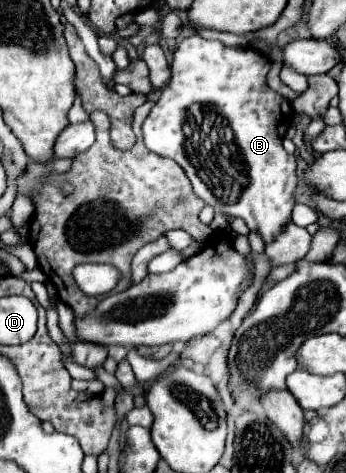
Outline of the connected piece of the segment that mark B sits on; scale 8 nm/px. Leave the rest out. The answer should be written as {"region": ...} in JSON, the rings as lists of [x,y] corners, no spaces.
{"region":[[[191,35],[175,49],[171,79],[143,123],[149,151],[177,161],[191,179],[193,191],[207,205],[223,215],[241,217],[247,227],[261,233],[265,241],[271,241],[271,237],[275,237],[291,219],[295,205],[293,191],[299,183],[297,159],[281,145],[295,111],[291,101],[267,87],[265,77],[269,69],[271,61],[253,47],[227,47],[221,41],[207,41],[199,35]]]}

